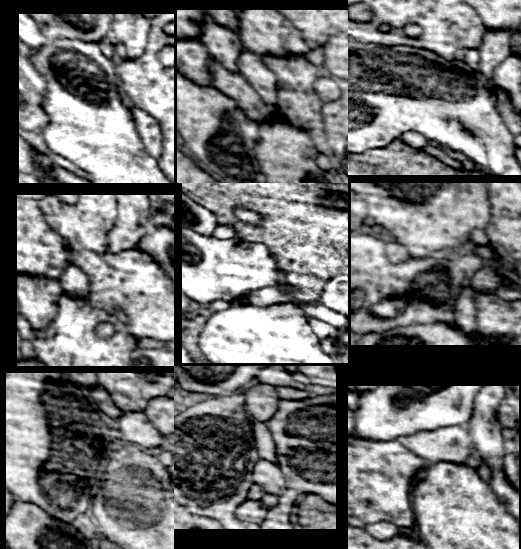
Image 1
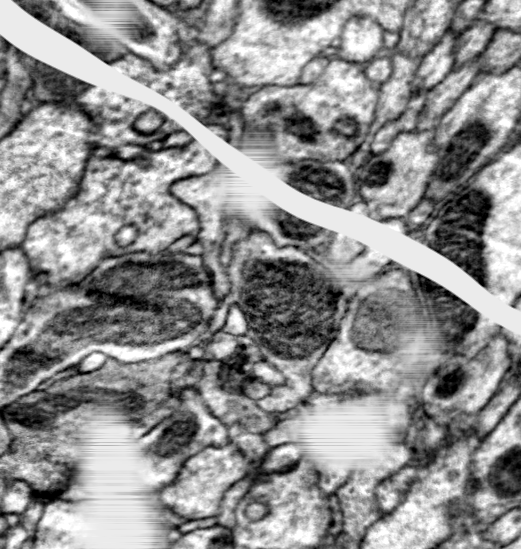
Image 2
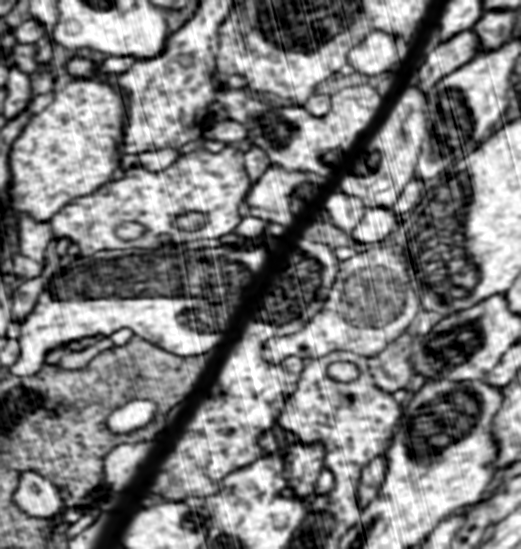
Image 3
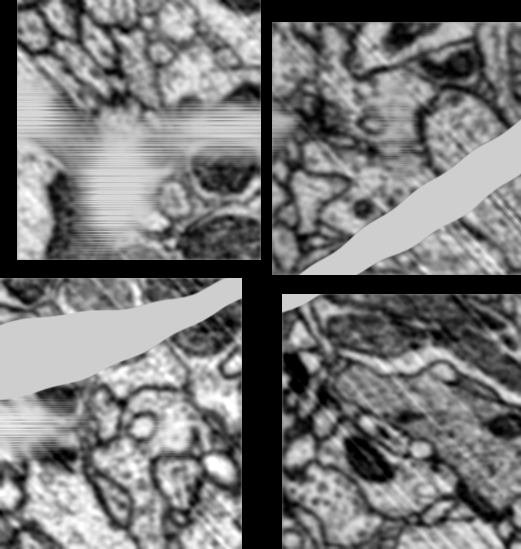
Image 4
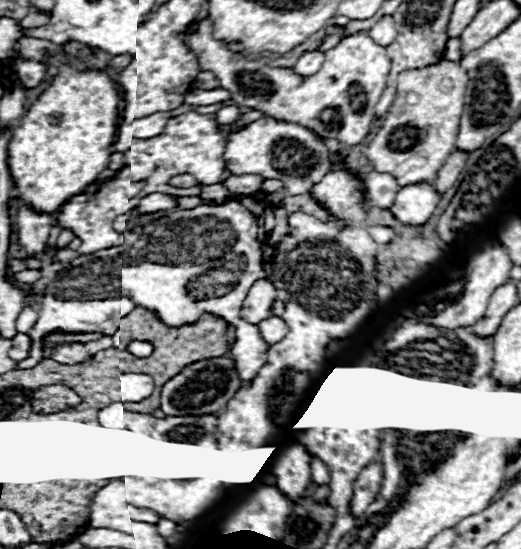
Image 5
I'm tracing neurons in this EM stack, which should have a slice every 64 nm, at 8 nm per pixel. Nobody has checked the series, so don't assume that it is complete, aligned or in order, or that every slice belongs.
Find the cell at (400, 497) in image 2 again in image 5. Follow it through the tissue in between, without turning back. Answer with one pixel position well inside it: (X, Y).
(366, 491)

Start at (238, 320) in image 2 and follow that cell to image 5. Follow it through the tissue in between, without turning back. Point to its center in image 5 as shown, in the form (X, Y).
(261, 297)

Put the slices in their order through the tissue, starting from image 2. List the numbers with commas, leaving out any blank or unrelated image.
2, 4, 1, 3, 5

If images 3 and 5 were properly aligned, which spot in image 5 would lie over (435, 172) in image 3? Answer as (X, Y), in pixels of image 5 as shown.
(474, 152)

